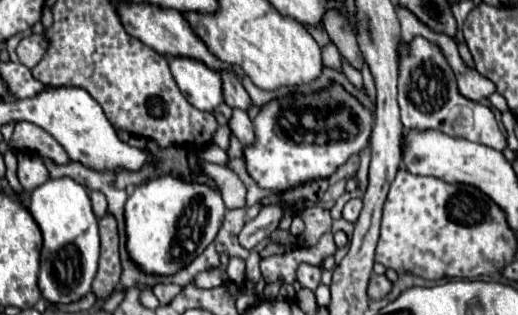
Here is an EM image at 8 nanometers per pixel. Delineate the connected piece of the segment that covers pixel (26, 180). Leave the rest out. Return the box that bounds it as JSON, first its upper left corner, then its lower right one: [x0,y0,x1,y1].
[18,153,48,189]

